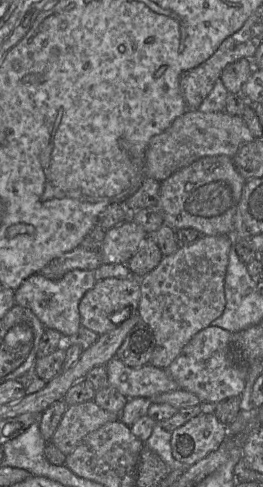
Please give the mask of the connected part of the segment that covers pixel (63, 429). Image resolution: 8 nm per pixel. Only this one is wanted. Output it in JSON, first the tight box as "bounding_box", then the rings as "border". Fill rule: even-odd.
{"bounding_box":[50,400,119,458],"border":[[[94,400],[70,405],[50,442],[67,458],[87,434],[117,419],[119,415],[102,409]]]}

